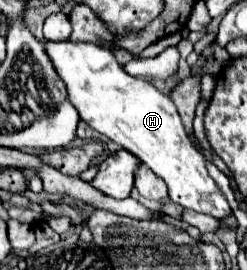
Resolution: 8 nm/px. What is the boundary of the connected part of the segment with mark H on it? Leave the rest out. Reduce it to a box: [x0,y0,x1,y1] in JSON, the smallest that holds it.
[44,40,230,220]

